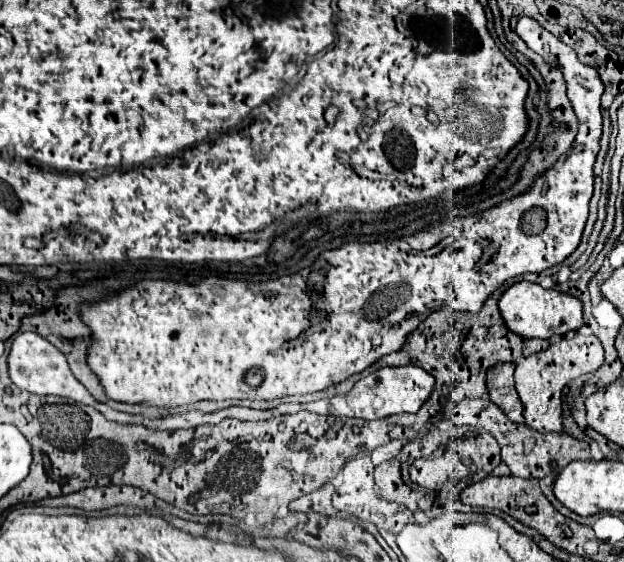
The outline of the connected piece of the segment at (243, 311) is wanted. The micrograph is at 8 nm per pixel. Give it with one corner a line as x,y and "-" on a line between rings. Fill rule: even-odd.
521,17
515,33
527,43
529,49
533,49
535,53
539,53
549,65
555,65
565,79
567,85
567,97
573,105
575,115
579,117
579,133
575,137
573,147
561,155
545,173
537,175
533,179
533,183
529,185
529,189
525,189
521,195
507,199
491,209
485,209
477,215
465,215
465,217
455,217
455,219
443,219
439,223
431,223
429,227
425,227
423,231
415,233
415,235
405,235
399,239
387,239
387,241
375,241
375,243
345,243
335,251
325,251
321,253
316,259
314,265
310,268
304,268
301,271
280,277
278,279
271,279
266,281
259,281
259,283
249,283
249,281
233,281
233,279
221,279
221,277
205,277
195,285
189,283
179,283
179,281
165,281
165,280
143,280
139,281
137,285
117,291
115,295
107,295
101,301
95,303
83,303
79,309
81,321
85,321
91,329
91,343
89,349
85,353
85,363
89,365
89,369
97,375
105,395
113,401
121,401
121,403
139,403
139,405
153,405
153,407
179,407
179,405
189,405
195,401
219,401
219,399
249,399
249,401
271,401
271,399
279,399
279,397
287,397
287,395
307,395
307,393
315,393
315,391
325,391
345,379
349,379
355,373
365,371
367,367
371,367
375,361
379,361
381,357
399,351
405,345
407,335
417,329
417,323
421,319
425,319
429,313
441,309
441,307
451,307
455,311
469,311
469,313
477,313
485,299
497,289
501,287
507,279
513,279
521,273
541,273
553,265
563,263
579,245
581,235
583,235
583,227
587,221
587,213
589,213
589,201
593,195
593,165
599,153
599,139
601,139
601,107
599,107
599,99
603,95
603,83
599,79
599,75
589,67
583,65
575,51
571,47
567,47
565,43
561,43
557,37
553,37
549,31
545,31
535,19
531,17
-
485,251
495,251
493,259
489,259
485,263
-
325,263
331,263
331,269
327,273
327,285
325,285
325,293
319,297
319,315
329,315
327,317
327,325
321,333
311,333
307,335
303,341
297,343
299,337
305,335
305,331
314,325
314,321
309,319
309,314
314,313
314,300
311,298
311,293
307,289
307,281
309,281
309,274
311,271
320,270
325,267

